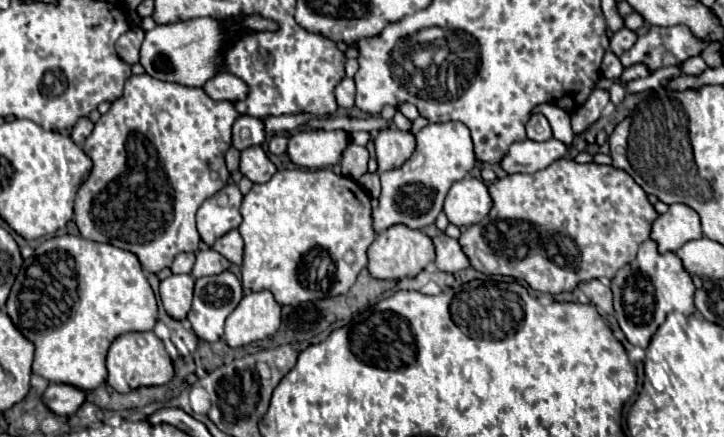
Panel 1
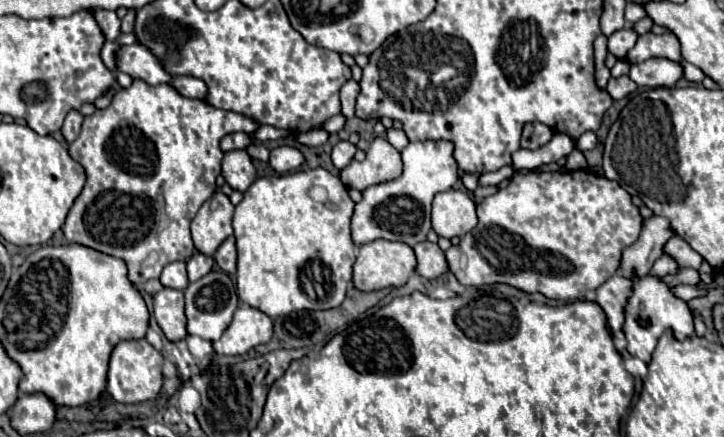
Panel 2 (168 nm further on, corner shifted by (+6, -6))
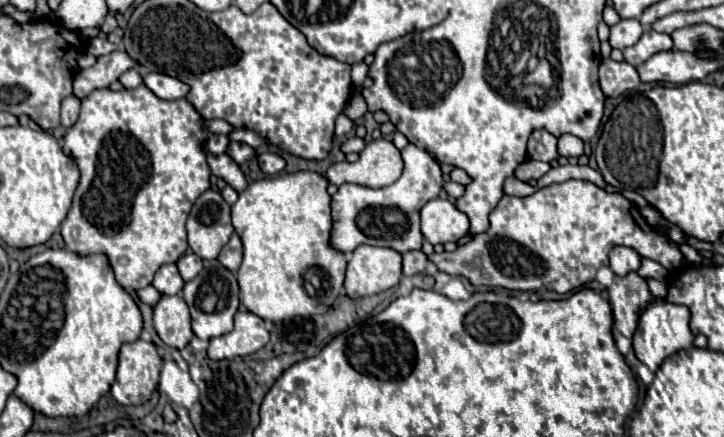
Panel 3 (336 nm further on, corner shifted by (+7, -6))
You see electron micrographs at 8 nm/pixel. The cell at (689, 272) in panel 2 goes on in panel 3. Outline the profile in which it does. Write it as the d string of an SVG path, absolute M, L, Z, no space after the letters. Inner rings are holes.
M636 272L624 278L616 276L614 284L608 288L608 294L610 294L612 312L614 312L614 326L626 338L632 338L644 306L648 306L648 302L654 302L656 298L650 294L648 284L644 292L644 278L638 276Z

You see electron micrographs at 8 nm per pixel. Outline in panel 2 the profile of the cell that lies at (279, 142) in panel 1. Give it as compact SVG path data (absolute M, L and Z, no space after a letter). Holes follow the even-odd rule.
M255 142L255 144L251 144L251 146L247 148L247 152L249 152L249 156L251 156L251 158L263 160L263 162L267 162L267 160L269 160L269 148L267 148L265 144Z

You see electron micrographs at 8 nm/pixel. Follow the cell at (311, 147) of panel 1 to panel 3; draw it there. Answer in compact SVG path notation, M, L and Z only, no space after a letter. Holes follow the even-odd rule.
M264 152L264 154L260 154L260 156L258 156L258 164L260 164L260 170L262 170L264 174L270 174L270 176L282 172L284 166L286 166L284 158L282 158L280 154L274 154L274 152Z

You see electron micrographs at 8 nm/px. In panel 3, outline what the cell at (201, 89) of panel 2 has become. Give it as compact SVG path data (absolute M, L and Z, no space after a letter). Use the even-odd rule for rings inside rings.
M150 72L144 74L144 84L162 100L178 100L184 98L188 94L188 84L180 82L178 78L166 76L166 74L158 74L158 72Z

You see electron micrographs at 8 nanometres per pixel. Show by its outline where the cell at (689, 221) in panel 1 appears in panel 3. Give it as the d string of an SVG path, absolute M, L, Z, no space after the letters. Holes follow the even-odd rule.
M614 246L608 254L608 268L616 276L626 276L628 272L638 270L638 266L640 266L640 256L636 254L636 250L628 246Z

